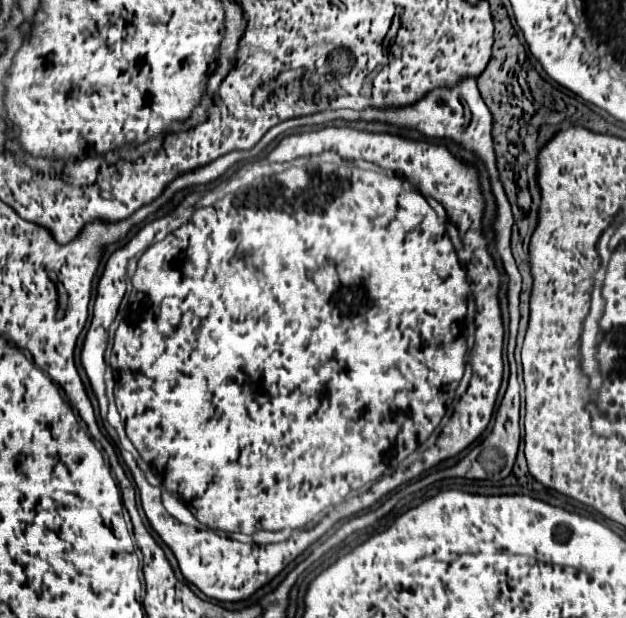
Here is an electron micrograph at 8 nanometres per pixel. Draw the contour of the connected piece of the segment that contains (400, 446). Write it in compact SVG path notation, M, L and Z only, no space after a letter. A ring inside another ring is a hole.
M329 126L329 128L321 128L321 130L311 130L311 132L301 132L301 134L291 134L291 136L287 136L287 138L283 138L283 140L281 140L281 142L279 142L279 146L277 146L277 148L275 148L275 150L273 150L273 152L271 152L271 154L269 154L269 156L265 156L265 157L263 157L263 158L261 158L261 160L257 160L257 161L255 161L255 162L253 162L253 163L248 163L248 164L246 164L246 165L244 165L244 166L243 166L243 167L242 167L242 168L241 168L241 169L240 169L240 170L239 170L239 171L237 171L237 172L236 172L236 173L235 173L235 174L234 174L234 175L233 175L233 176L231 176L231 177L230 177L230 178L229 178L229 179L228 179L228 180L226 180L226 181L225 181L225 185L220 185L220 184L219 184L219 185L218 185L218 187L221 187L221 189L225 189L225 193L228 193L228 194L229 194L229 195L230 195L230 196L225 196L225 198L224 198L224 197L219 197L219 190L220 190L220 189L218 189L218 198L219 198L219 200L217 200L217 202L215 202L215 204L213 204L213 206L209 206L209 208L199 208L199 210L197 210L197 212L195 212L195 214L193 214L193 212L194 212L194 211L195 211L195 210L194 210L194 209L192 209L192 208L183 208L183 204L181 204L181 208L180 208L180 209L179 209L179 208L177 208L177 210L175 210L175 212L173 212L173 214L169 214L169 216L165 216L165 218L159 218L159 220L155 220L155 222L151 222L151 224L147 224L147 226L145 226L145 228L141 228L141 230L139 230L139 232L137 232L137 234L135 234L135 236L133 236L133 240L131 240L131 242L129 242L129 244L127 244L127 246L123 246L123 248L121 248L121 250L117 250L117 252L115 252L115 254L113 254L113 256L111 256L111 258L109 258L109 262L107 262L107 264L105 264L105 270L103 270L103 276L101 276L101 280L99 280L99 288L97 288L97 298L95 298L95 308L93 308L93 320L91 320L91 326L89 326L89 332L87 332L87 336L85 336L85 342L83 342L83 352L81 352L81 362L83 362L83 368L85 368L85 372L87 372L87 376L89 376L89 380L91 380L91 386L93 386L93 390L95 390L95 394L97 394L97 400L98 400L98 404L99 404L99 408L101 408L101 416L103 416L103 418L105 418L105 416L107 416L107 417L106 417L106 421L107 421L107 422L108 422L108 423L109 423L109 425L111 425L111 426L107 426L107 432L109 432L109 436L111 436L111 438L113 438L113 440L115 440L115 442L117 442L117 444L120 444L120 447L121 447L121 448L122 448L122 449L124 449L124 450L121 450L121 456L123 456L123 460L125 460L125 464L127 464L127 468L129 468L129 470L131 470L131 474L133 474L133 480L135 480L135 484L137 484L137 488L139 488L139 496L141 496L141 506L143 506L143 510L145 510L145 516L147 516L147 520L149 520L149 524L151 524L151 528L153 528L153 530L155 530L155 532L157 532L157 534L159 534L159 536L161 536L161 538L163 538L163 542L165 542L165 544L167 544L167 546L169 546L169 548L171 548L171 550L173 550L173 554L175 554L175 558L177 558L177 562L179 562L179 568L181 568L181 572L183 572L183 576L185 576L185 578L187 578L187 580L189 580L189 582L191 582L191 584L195 584L195 586L197 586L197 588L199 588L199 590L201 590L201 592L203 592L203 594L207 594L207 596L209 596L209 598L215 598L215 600L221 600L221 602L237 602L237 600L245 600L245 598L249 598L249 596L251 596L251 594L253 594L253 592L255 592L255 590L257 590L257 588L261 588L261 586L263 586L263 584L267 584L267 582L269 582L269 580L271 580L271 578L273 578L273 576L275 576L275 574L279 574L279 572L281 572L281 570L283 570L283 568L285 568L285 566L287 566L287 564L289 564L289 562L291 562L291 560L295 560L295 558L297 558L297 556L299 556L299 554L301 554L301 552L303 552L303 550L305 550L305 548L307 548L307 546L309 546L309 544L311 544L311 542L315 542L315 540L317 540L317 538L321 538L321 536L323 536L323 534L325 534L325 532L327 532L327 530L329 530L329 528L331 528L331 526L333 526L333 524L335 524L335 522L337 522L337 520L343 520L343 518L349 518L349 516L351 516L351 514L355 514L355 512L359 512L359 510L363 510L363 508L369 508L369 506L373 506L373 504L375 504L375 502L377 502L377 500L379 500L379 498L381 498L381 496L383 496L383 494L387 494L387 492L391 492L391 490L395 490L395 488L397 488L397 486L399 486L399 484L403 484L403 482L407 482L407 480L411 480L411 478L415 478L415 476L417 476L417 474L419 474L419 470L417 470L417 462L415 462L415 464L409 464L409 466L405 466L405 468L401 468L401 466L399 466L399 464L397 464L397 462L401 462L401 460L395 460L395 452L399 452L399 454L411 454L411 452L413 452L413 450L415 450L415 448L417 448L417 444L419 444L419 442L422 442L422 443L420 443L420 444L419 444L419 446L418 446L418 448L417 448L417 452L418 452L418 453L421 453L421 454L417 454L417 458L421 458L421 462L423 462L423 466L425 466L425 464L429 464L429 468L431 468L431 466L435 466L435 464L437 464L437 462L441 462L441 460L445 460L445 458L451 458L451 456L455 456L455 454L459 454L459 452L461 452L461 450L463 450L463 448L467 448L467 446L469 446L469 444L471 444L471 442L473 442L473 440L475 440L475 438L479 438L479 436L481 436L481 432L483 432L483 430L485 430L485 428L487 428L487 424L489 424L489 420L491 420L491 414L493 414L493 406L495 406L495 400L497 400L497 392L499 392L499 386L501 386L501 378L503 378L503 360L501 360L501 344L503 344L503 324L501 324L501 312L499 312L499 300L497 300L497 292L499 292L499 272L497 272L497 268L495 268L495 264L493 264L493 260L491 260L491 256L489 256L489 252L487 252L487 248L485 248L485 250L483 250L483 234L481 234L481 216L483 216L483 198L481 198L481 190L479 190L479 174L477 174L477 170L475 170L475 168L471 168L471 166L467 166L467 164L463 164L463 162L459 162L459 160L457 160L457 158L455 158L455 156L453 156L453 154L449 154L449 152L447 152L447 148L445 148L445 146L439 146L439 144L431 144L431 142L421 142L421 140L409 140L409 138L401 138L401 136L391 136L391 134L371 134L371 132L361 132L361 130L355 130L355 128L333 128L333 126ZM329 150L333 150L333 152L337 152L337 154L339 154L339 155L338 155L338 159L329 159L329 162L326 162L326 163L327 163L327 164L326 164L326 163L325 163L325 162L321 162L321 161L320 161L320 160L319 160L319 159L317 159L317 158L314 158L314 157L309 157L309 156L303 156L303 157L301 157L301 154L323 154L323 152L329 152ZM309 159L311 159L311 160L317 160L317 161L318 161L318 162L317 162L317 166L315 166L315 167L314 167L314 166L313 166L313 165L312 165L312 164L311 164L311 162L310 162L310 160L309 160ZM353 160L367 160L367 162L371 162L371 164L374 164L374 166L373 166L373 167L371 167L371 168L372 168L372 169L370 169L370 170L368 170L368 169L363 169L363 170L359 170L359 168L353 168L353 166L351 166L351 168L350 168L350 163L351 163L351 162L353 162ZM382 168L389 168L389 171L392 171L392 170L393 170L393 172L395 172L395 174L397 174L397 176L399 176L399 178L395 178L395 176L393 176L393 178L391 178L391 176L385 176L385 174L386 174L386 171L388 171L388 170L384 170L384 169L382 169ZM401 178L405 178L405 180L409 180L409 182L413 182L413 186L417 186L417 190L421 190L421 194L425 194L425 196L431 196L431 198L428 198L428 202L429 202L429 204L430 204L430 206L429 206L429 204L427 204L427 200L425 200L425 198L423 198L423 196L421 196L421 194L419 194L419 192L417 192L417 190L415 190L415 188L413 188L413 186L411 186L411 184L409 184L409 182L405 182L405 180L401 180ZM433 209L434 209L434 210L435 210L435 212L436 212L436 213L437 213L437 214L438 214L438 215L439 215L439 216L440 216L440 217L441 217L441 218L443 218L443 220L444 220L444 221L445 221L445 223L448 223L448 218L449 218L449 220L451 220L451 222L453 222L453 224L455 224L455 225L453 225L453 224L450 224L450 225L447 225L447 227L448 227L448 228L446 228L446 231L447 231L447 232L449 232L449 233L447 233L447 232L445 232L445 224L443 224L443 222L441 222L441 218L439 218L439 216L437 216L437 214L435 214L435 212L433 212ZM453 246L454 246L454 247L455 247L455 248L457 248L457 247L463 247L463 260L461 260L461 262L463 262L463 264L464 264L464 267L465 267L465 269L466 269L466 271L467 271L467 275L468 275L468 277L469 277L469 278L470 278L470 279L471 279L471 283L470 283L470 289L469 289L469 292L470 292L470 293L471 293L471 294L473 294L473 295L472 295L472 297L471 297L471 296L469 296L469 297L468 297L468 309L467 309L467 288L469 288L469 284L467 284L467 276L465 276L465 270L463 270L463 266L461 266L461 264L459 264L459 260L457 260L457 254L455 254L455 250L453 250ZM139 254L143 254L143 256L141 256L141 258L139 258L139 264L137 264L137 270L135 270L135 274L133 274L133 286L132 286L132 284L131 284L131 283L130 283L130 281L129 281L129 282L128 282L128 283L127 283L127 266L129 266L129 260L131 260L131 258L135 258L135 256L139 256ZM463 318L465 318L465 322L466 322L466 323L465 323L465 324L464 324L464 325L465 325L465 328L464 328L464 331L463 331L463 333L464 333L464 335L465 335L465 336L466 336L466 338L467 338L467 342L465 342L465 336L463 336L463 334L461 334L461 336L459 336L459 326L463 326ZM110 354L111 354L111 366L113 366L113 370L112 370L112 368L111 368L111 367L110 367L110 366L108 366L108 371L107 371L107 372L108 372L108 373L106 373L106 374L105 374L105 368L107 368L107 364L105 364L105 355L110 355ZM139 454L141 454L141 458L143 458L143 460L147 460L147 462L149 462L149 464L151 464L151 470L153 470L153 472L155 472L155 474L157 474L157 476L159 476L159 478L161 478L161 480L163 480L163 486L165 486L165 488L167 488L167 490L171 490L171 492L173 492L173 494L177 494L177 496L179 496L179 498L181 498L181 500L183 500L183 502L185 502L185 504L187 504L187 506L185 506L185 504L183 504L183 502L181 502L181 500L179 500L179 498L175 498L175 496L173 496L173 494L171 494L171 492L167 492L167 490L163 490L163 502L161 502L161 490L159 490L159 488L153 488L153 486L151 486L151 484L149 484L149 482L147 482L147 478L145 478L145 474L143 474L143 472L141 472L141 470L139 470L139 466L137 466L137 464L139 464L139 463L140 463L140 464L141 464L141 466L143 466L143 464L142 464L142 463L141 463L141 460L140 460L140 459L141 459L141 458L140 458L140 456L139 456Z

